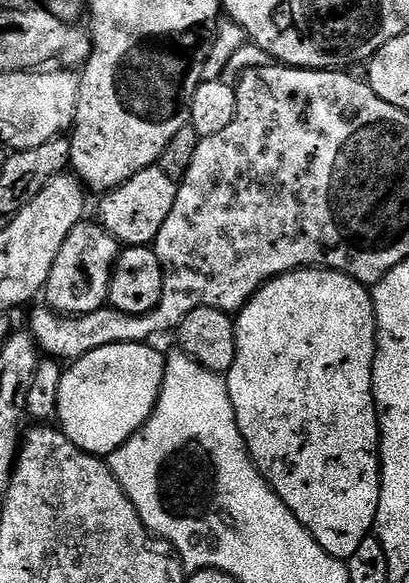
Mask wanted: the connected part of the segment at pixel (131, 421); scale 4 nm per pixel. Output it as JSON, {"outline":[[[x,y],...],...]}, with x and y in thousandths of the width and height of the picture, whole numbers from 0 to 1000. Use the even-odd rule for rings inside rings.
{"outline":[[[355,587],[252,593],[176,619],[152,636],[137,719],[178,763],[257,786],[352,732],[384,693],[403,647],[401,605],[374,593]]]}

